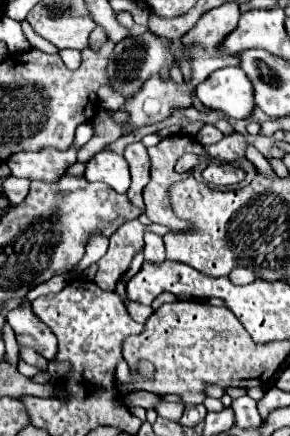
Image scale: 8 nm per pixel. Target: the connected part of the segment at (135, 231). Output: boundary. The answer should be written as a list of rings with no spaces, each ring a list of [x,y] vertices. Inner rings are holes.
[[[138,219],[121,224],[109,238],[107,254],[97,262],[99,270],[95,274],[95,284],[103,290],[115,290],[121,274],[129,268],[129,262],[137,250],[144,248],[143,224]]]

